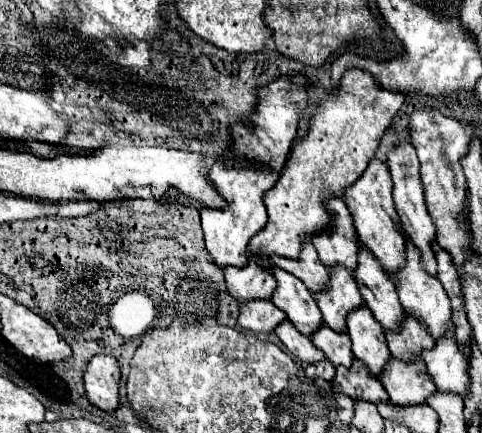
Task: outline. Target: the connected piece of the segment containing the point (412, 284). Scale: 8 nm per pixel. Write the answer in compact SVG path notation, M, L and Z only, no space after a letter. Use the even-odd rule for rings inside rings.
M406 241L406 263L396 271L394 285L396 285L402 307L406 311L410 311L414 317L418 317L420 321L424 321L434 339L444 335L446 329L452 329L452 323L450 323L452 307L448 301L448 295L444 293L440 281L436 277L432 277L430 273L426 273L426 269L422 267L422 255L412 241Z

